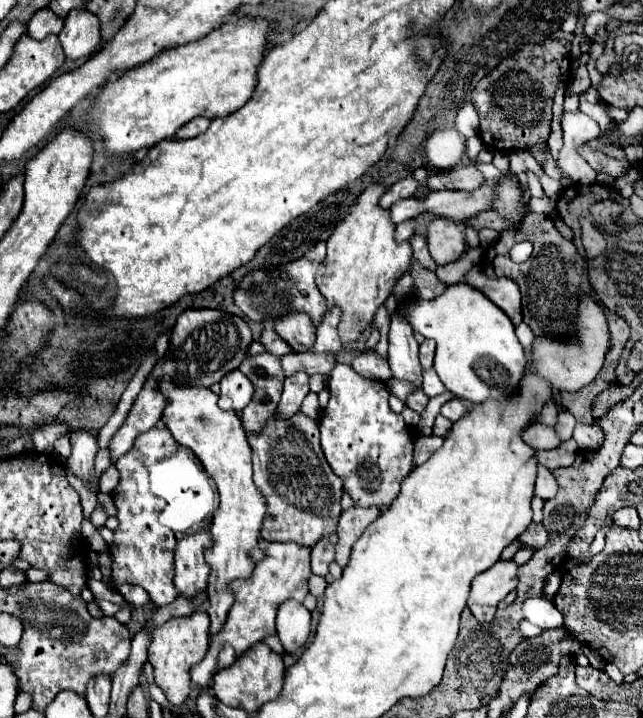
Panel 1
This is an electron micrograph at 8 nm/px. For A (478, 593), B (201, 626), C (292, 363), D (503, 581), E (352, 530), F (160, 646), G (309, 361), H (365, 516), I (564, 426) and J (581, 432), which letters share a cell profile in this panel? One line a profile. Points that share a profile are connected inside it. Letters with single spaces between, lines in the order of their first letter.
A D
B F
C G
E H
I
J

